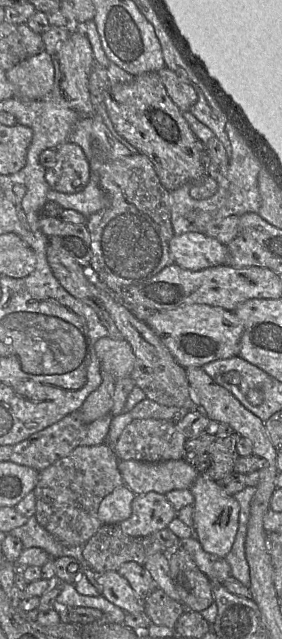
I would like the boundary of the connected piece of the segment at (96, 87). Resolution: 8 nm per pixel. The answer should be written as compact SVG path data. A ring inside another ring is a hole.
M112 62L107 67L94 64L89 75L89 92L92 92L94 95L94 112L102 118L103 123L110 132L116 130L111 125L111 120L105 107L106 93L109 93L110 89L115 85L128 84L133 79L133 75L122 70Z

